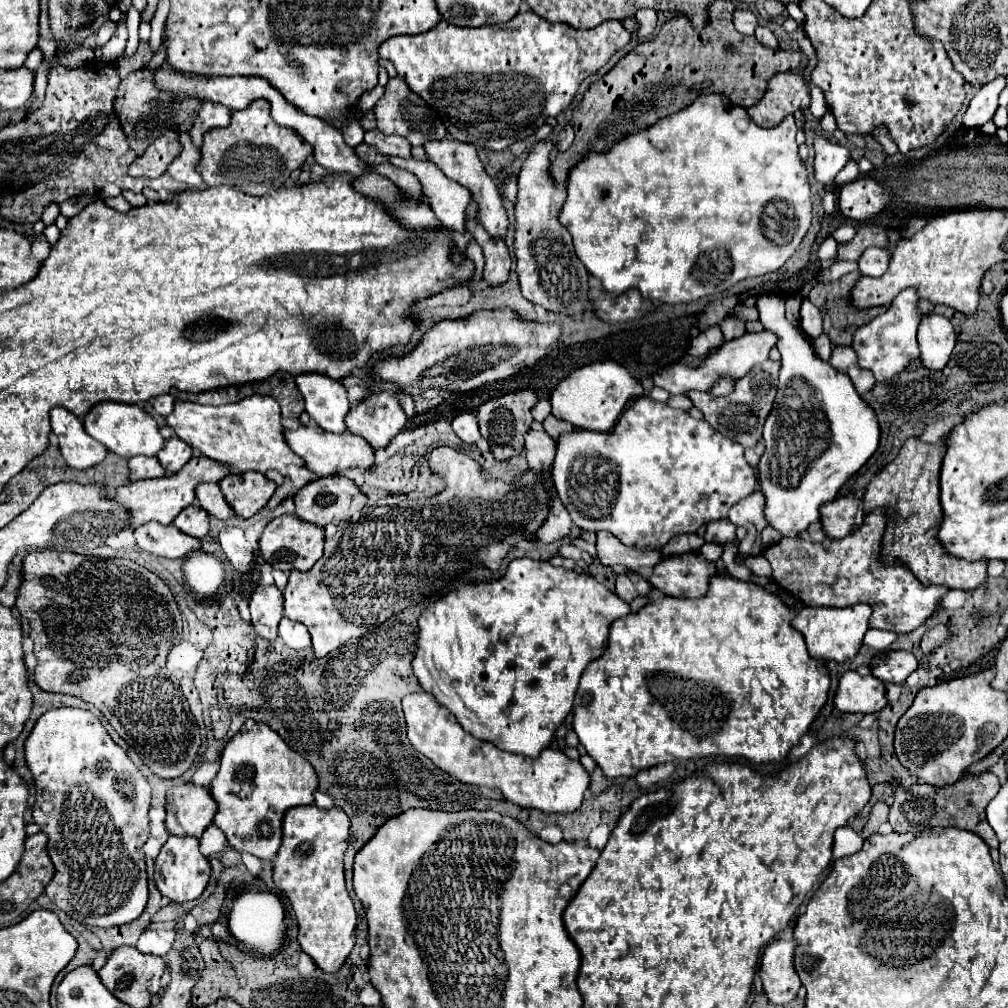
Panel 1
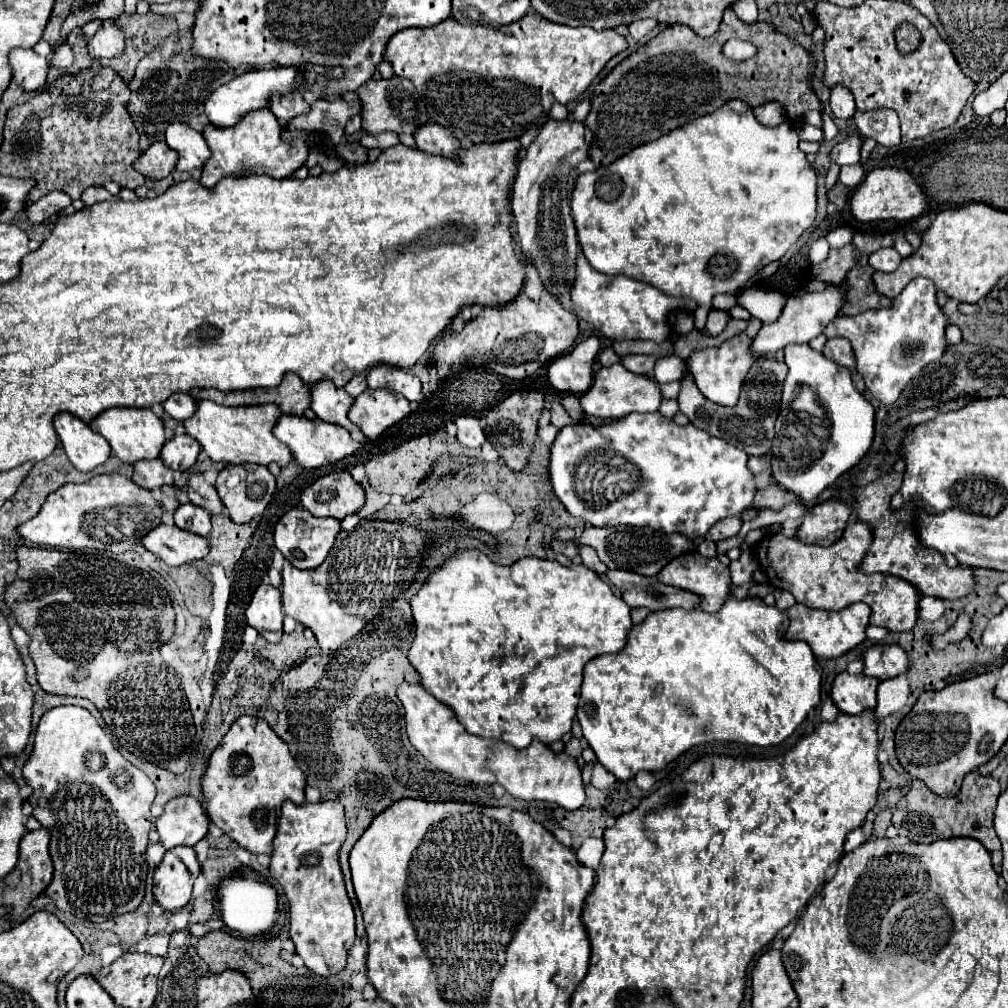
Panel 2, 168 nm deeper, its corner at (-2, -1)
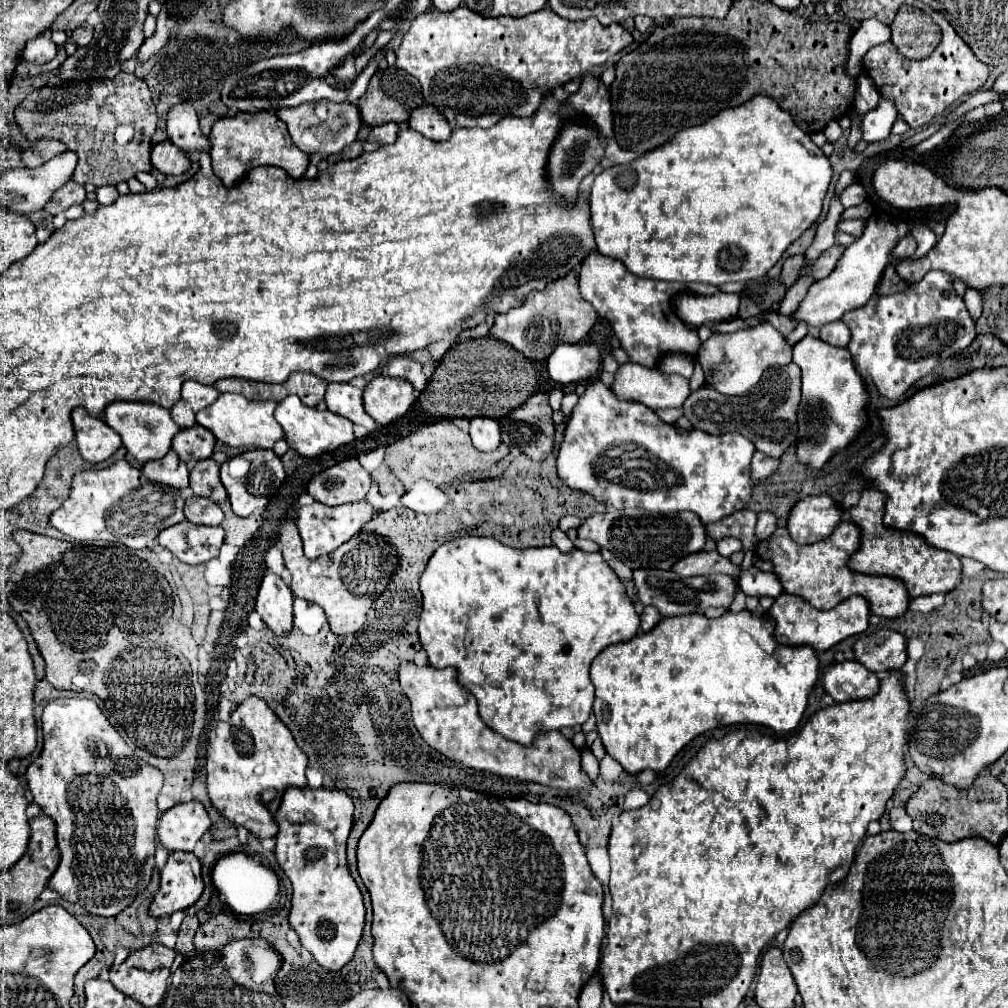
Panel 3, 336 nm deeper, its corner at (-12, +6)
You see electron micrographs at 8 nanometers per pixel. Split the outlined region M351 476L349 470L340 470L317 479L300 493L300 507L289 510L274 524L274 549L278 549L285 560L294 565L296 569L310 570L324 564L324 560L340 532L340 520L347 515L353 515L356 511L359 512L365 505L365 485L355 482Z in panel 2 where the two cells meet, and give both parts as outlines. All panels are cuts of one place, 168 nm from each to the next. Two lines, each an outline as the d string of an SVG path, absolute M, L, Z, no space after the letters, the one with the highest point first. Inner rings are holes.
M349 470L329 473L300 493L300 507L314 517L342 520L365 505L365 485L353 480Z
M301 507L293 508L273 526L274 549L278 549L285 560L294 565L296 569L315 569L324 564L324 560L340 532L339 524L340 520L336 520L334 517L314 517Z

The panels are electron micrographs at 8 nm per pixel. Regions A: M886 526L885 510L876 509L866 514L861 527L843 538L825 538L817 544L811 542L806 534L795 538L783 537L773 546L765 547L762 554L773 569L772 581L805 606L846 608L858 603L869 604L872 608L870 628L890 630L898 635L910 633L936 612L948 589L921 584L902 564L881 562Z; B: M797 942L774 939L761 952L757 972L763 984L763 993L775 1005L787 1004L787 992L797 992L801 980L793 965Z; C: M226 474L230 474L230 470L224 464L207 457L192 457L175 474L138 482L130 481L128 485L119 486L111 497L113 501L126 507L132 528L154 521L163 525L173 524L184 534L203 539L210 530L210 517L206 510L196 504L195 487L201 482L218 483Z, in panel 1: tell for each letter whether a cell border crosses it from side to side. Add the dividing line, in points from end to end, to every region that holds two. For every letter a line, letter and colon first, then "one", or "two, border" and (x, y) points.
A: one
B: one
C: two, border (195, 504), (187, 505), (172, 520), (172, 523)

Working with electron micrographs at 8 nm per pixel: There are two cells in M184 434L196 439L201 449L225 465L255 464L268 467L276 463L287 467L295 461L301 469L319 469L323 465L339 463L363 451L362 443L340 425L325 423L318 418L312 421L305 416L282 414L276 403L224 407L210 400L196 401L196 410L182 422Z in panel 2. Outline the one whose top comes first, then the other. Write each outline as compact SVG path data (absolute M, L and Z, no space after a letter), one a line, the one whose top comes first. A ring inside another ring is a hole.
M199 400L196 401L195 413L185 419L182 425L184 434L196 439L213 461L221 461L225 465L255 464L263 467L276 463L282 468L292 463L294 457L290 449L273 434L281 414L276 403L224 407L210 400Z
M281 414L275 428L273 429L275 437L282 441L290 453L293 454L294 461L304 470L319 469L323 465L332 465L332 463L339 463L363 451L362 443L356 441L356 438L350 434L347 429L340 427L340 425L332 425L332 423L325 423L318 418L312 421L305 416L291 416Z

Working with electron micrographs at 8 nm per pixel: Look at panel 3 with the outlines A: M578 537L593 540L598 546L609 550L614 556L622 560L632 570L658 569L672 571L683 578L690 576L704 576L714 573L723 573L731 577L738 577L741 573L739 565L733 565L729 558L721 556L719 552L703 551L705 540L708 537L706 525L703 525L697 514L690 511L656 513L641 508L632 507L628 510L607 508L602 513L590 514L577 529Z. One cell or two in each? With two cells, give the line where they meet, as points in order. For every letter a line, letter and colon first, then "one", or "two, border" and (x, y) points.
A: two, border (702, 551), (696, 551), (683, 556), (671, 568), (672, 570)

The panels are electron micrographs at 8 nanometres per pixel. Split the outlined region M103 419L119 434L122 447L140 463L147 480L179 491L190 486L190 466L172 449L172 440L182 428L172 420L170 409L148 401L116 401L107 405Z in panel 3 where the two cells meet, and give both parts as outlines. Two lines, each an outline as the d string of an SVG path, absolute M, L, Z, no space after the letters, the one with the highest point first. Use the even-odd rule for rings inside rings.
M116 401L107 405L104 422L121 437L122 447L140 465L163 458L172 449L172 440L182 428L172 420L170 409L148 401Z
M169 449L159 460L146 462L141 469L151 482L178 488L179 491L190 486L190 466L182 462L173 449Z

